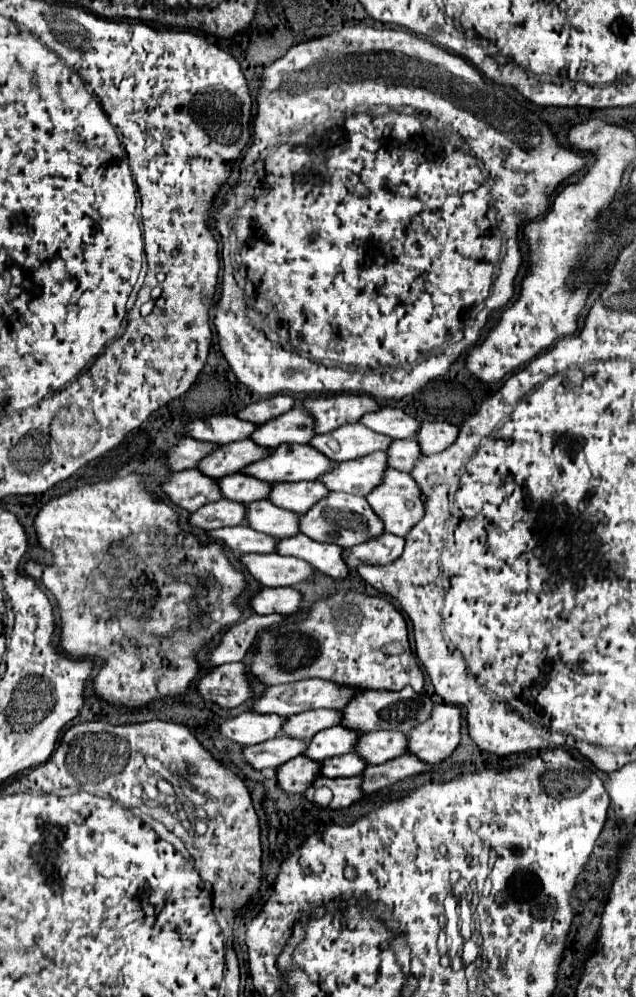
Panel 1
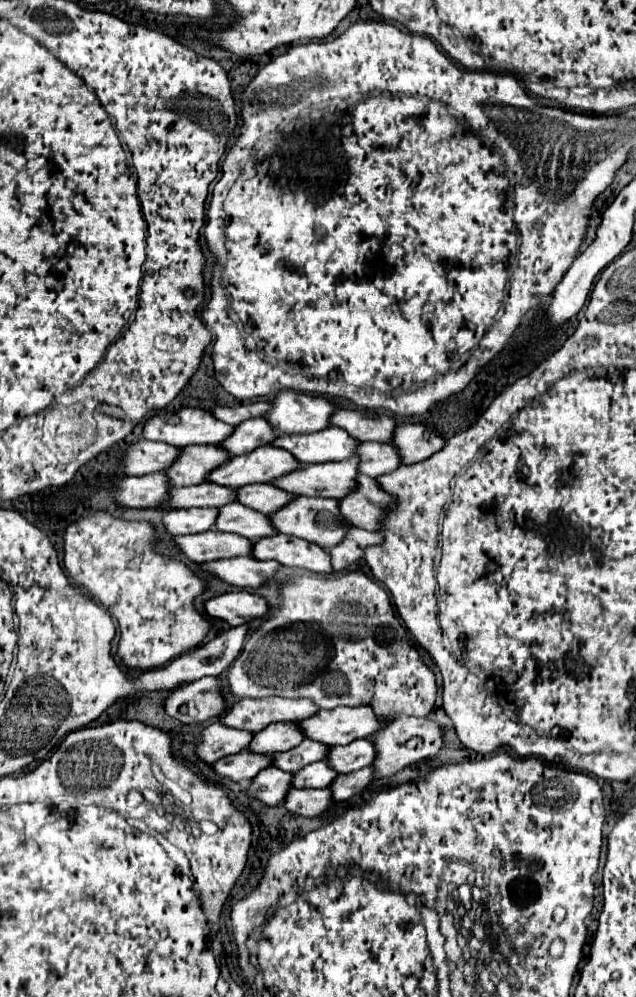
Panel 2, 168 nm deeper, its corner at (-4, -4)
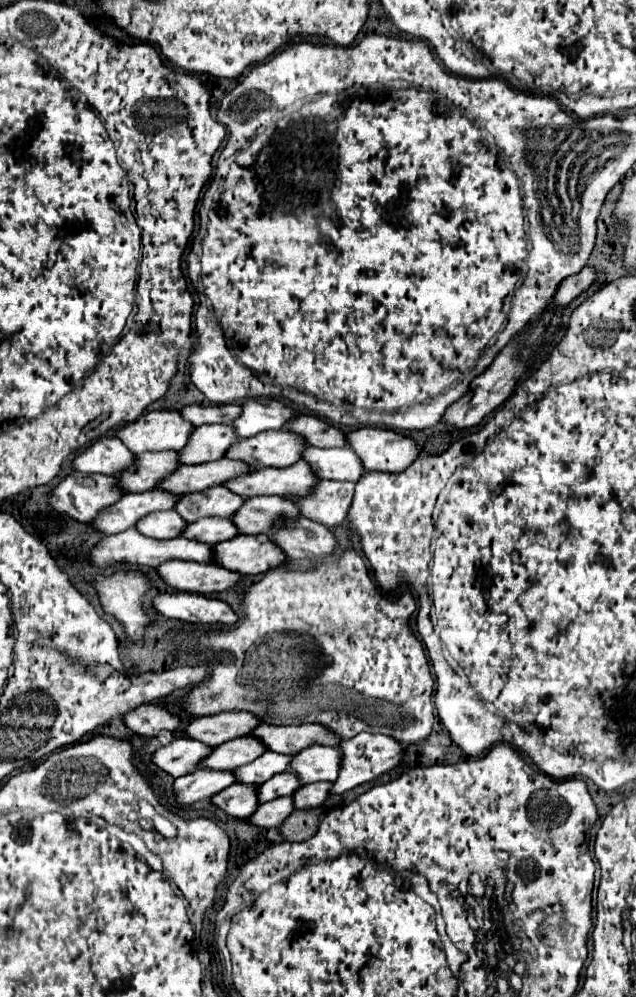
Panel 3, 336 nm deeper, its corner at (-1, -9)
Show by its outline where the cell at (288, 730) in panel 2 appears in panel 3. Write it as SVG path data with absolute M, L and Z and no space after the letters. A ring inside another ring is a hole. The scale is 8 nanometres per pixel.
M241 736L239 740L229 740L229 742L223 742L221 746L213 748L211 754L199 762L199 768L231 772L231 770L259 758L265 750L267 748L263 748L263 744L259 744L259 740L251 740L251 736Z

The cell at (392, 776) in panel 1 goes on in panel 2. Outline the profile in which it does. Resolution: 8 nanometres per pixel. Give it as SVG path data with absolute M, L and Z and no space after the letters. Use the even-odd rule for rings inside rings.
M364 767L354 773L338 775L338 779L334 779L334 783L330 785L334 801L348 801L354 795L362 795L374 779L374 767Z

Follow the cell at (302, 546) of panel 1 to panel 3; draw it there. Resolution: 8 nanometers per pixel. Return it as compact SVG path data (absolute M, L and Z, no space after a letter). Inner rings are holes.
M237 534L231 540L211 546L213 562L231 572L265 574L277 568L285 554L265 534Z

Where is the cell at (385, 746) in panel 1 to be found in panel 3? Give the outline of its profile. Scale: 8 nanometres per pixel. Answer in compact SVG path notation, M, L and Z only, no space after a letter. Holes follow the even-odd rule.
M309 746L297 752L289 764L289 772L293 772L301 784L311 782L333 782L339 774L339 748L331 746Z

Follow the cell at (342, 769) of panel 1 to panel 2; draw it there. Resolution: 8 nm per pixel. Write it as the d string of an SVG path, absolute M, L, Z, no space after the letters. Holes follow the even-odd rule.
M310 763L310 767L304 767L302 771L294 773L294 787L314 787L314 789L326 789L332 785L332 781L338 777L338 773L326 763Z

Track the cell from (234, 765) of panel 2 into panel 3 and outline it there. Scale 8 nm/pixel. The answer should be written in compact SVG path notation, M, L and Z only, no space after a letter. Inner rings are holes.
M195 770L185 774L173 782L173 790L177 794L179 806L191 806L201 798L211 798L219 794L223 788L231 786L235 778L231 772L203 772Z

